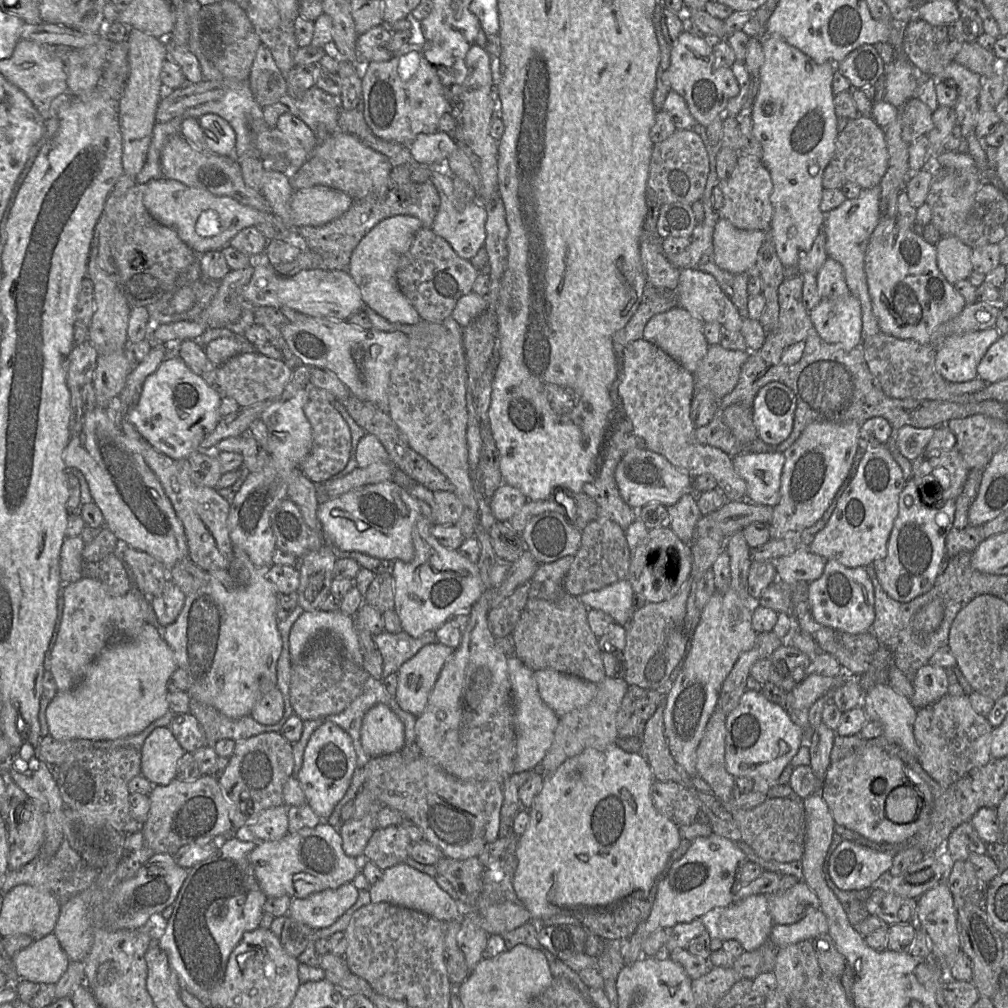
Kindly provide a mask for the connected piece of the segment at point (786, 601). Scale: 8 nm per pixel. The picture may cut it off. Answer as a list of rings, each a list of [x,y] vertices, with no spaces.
[[[777,579],[757,600],[757,605],[770,608],[777,613],[792,613],[795,604],[805,604],[809,607],[809,584],[799,581],[786,586]]]

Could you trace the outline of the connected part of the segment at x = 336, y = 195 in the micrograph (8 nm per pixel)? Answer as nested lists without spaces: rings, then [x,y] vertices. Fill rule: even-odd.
[[[324,185],[296,190],[291,199],[295,226],[321,226],[345,213],[353,199],[345,192]]]

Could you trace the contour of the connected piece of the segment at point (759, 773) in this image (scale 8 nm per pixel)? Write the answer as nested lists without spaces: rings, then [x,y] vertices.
[[[747,689],[738,706],[727,715],[725,767],[735,778],[764,778],[776,782],[797,754],[803,730],[794,724],[786,709],[769,701],[762,693]]]

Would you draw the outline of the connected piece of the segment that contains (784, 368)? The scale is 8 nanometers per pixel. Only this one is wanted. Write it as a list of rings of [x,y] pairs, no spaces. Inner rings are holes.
[[[802,275],[784,279],[780,284],[779,320],[776,328],[766,335],[761,349],[749,352],[737,385],[719,401],[713,419],[707,425],[695,430],[695,439],[698,443],[716,447],[734,457],[741,453],[784,453],[800,437],[805,428],[816,421],[863,424],[872,417],[883,417],[894,430],[898,430],[905,425],[915,428],[947,425],[951,419],[965,418],[977,414],[977,411],[997,413],[1001,420],[1006,421],[1006,405],[994,400],[960,404],[943,400],[898,399],[887,396],[870,372],[861,346],[845,349],[822,340],[811,321],[810,312],[803,306],[802,295]],[[774,381],[785,384],[795,393],[796,410],[792,432],[777,446],[766,444],[759,438],[751,445],[742,445],[725,424],[723,412],[733,404],[752,407],[759,390]]]

